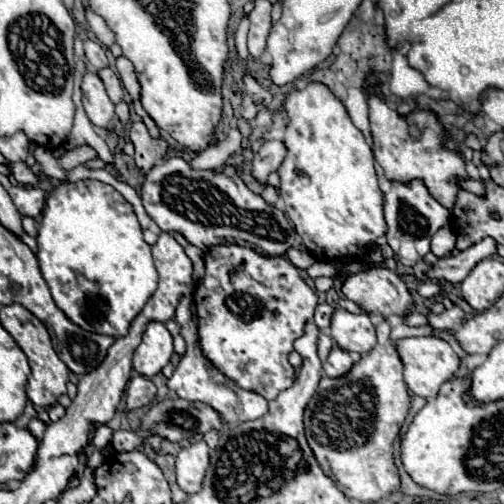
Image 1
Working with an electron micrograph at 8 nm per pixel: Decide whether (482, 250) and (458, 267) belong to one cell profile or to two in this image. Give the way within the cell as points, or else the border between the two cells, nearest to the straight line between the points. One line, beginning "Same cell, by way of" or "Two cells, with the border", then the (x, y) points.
Same cell, by way of (470, 260)

